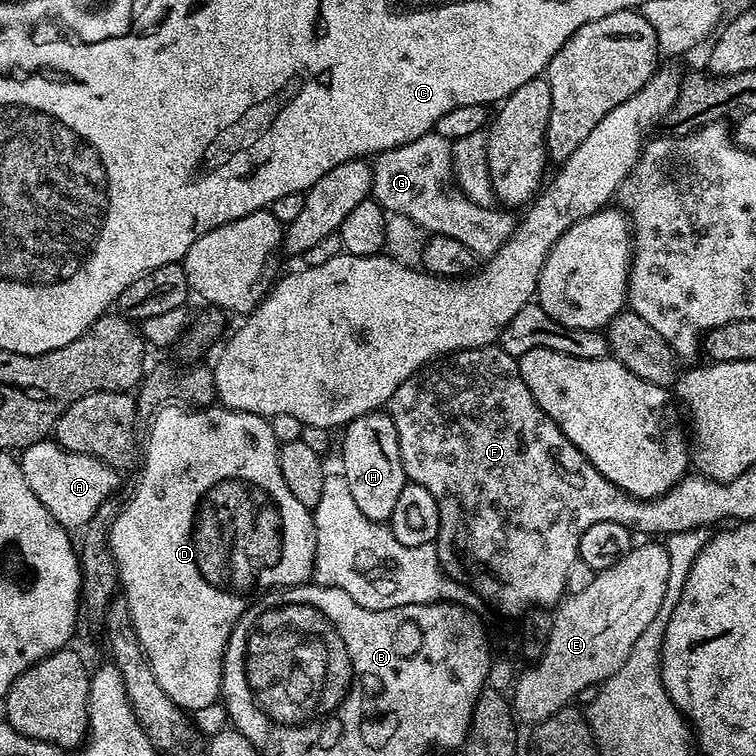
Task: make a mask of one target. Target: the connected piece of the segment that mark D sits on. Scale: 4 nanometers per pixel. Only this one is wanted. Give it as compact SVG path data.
M164 406L155 413L151 421L152 429L148 432L148 449L144 452L144 469L140 472L140 481L137 482L128 504L126 500L121 507L110 530L110 546L120 571L119 587L123 596L128 599L132 625L148 664L152 667L154 678L179 708L194 714L221 699L224 648L238 618L243 616L254 597L269 590L292 588L296 584L307 584L312 580L312 567L316 557L316 522L310 509L302 506L302 502L298 502L298 498L290 494L290 486L286 486L286 478L282 478L282 470L278 466L280 449L272 432L272 425L265 417L249 412L233 412L223 406L204 406L196 410L200 412L188 411L192 410L185 410L180 406Z

